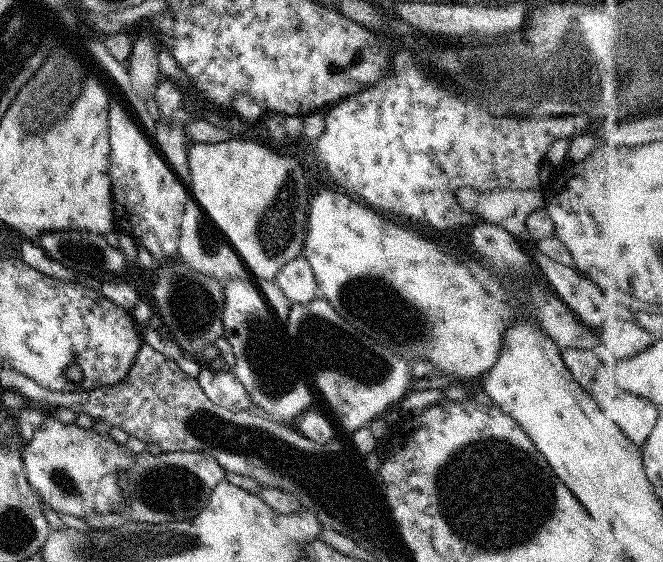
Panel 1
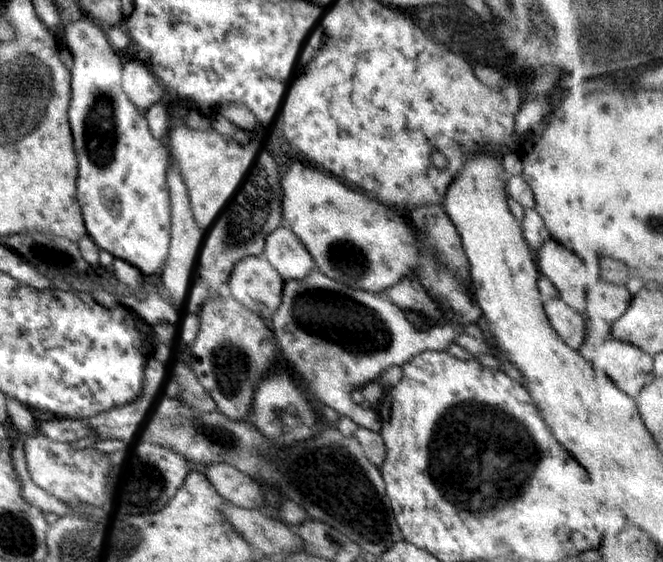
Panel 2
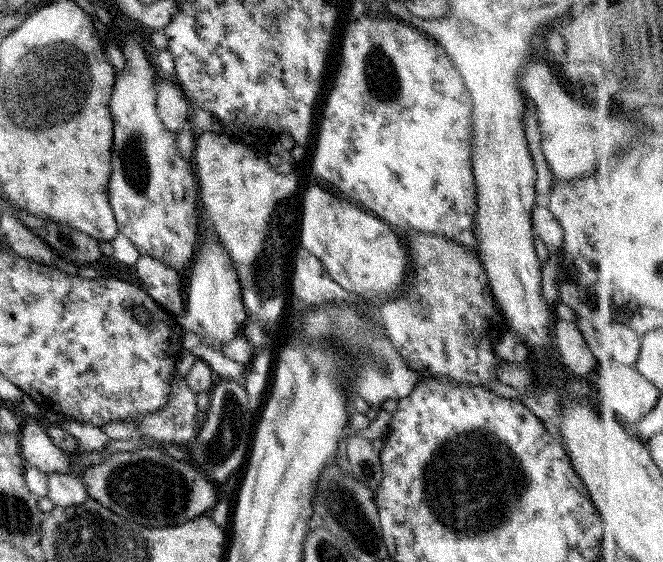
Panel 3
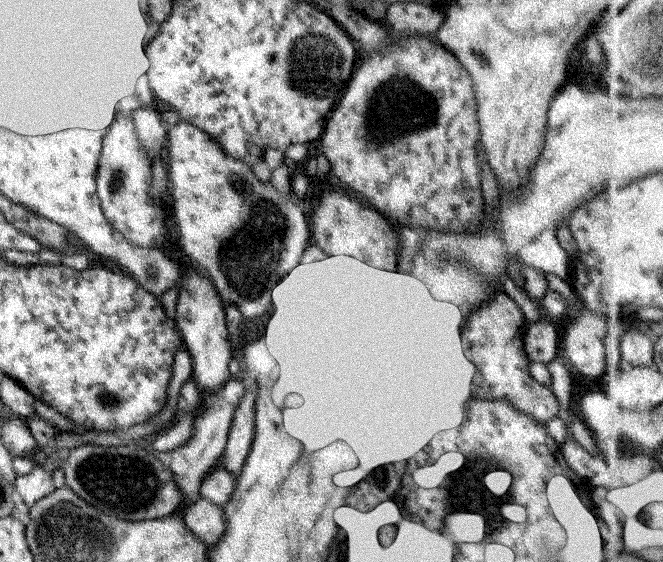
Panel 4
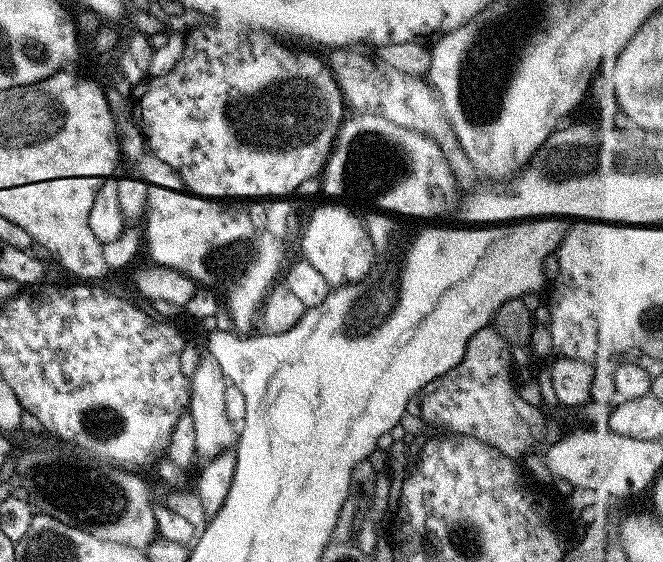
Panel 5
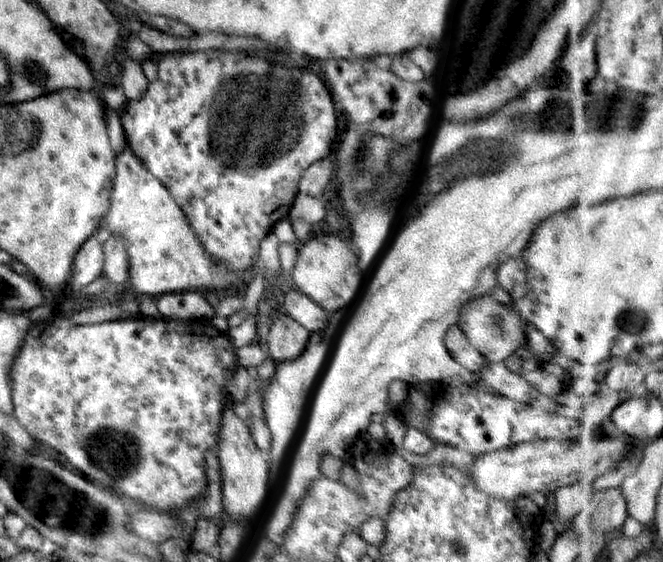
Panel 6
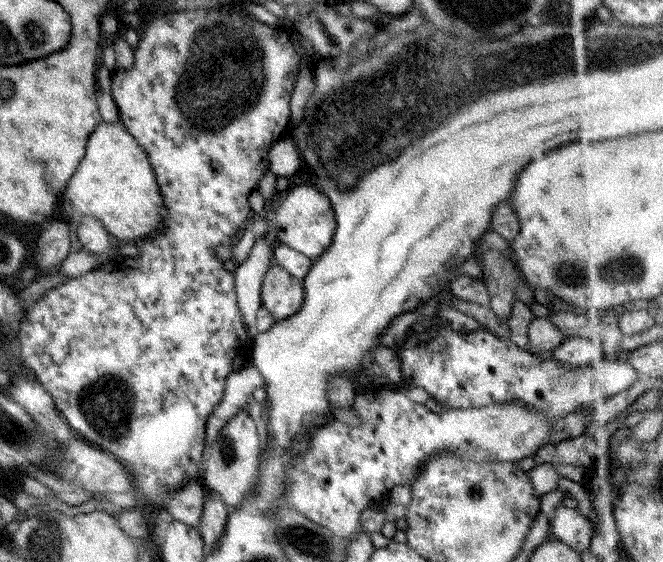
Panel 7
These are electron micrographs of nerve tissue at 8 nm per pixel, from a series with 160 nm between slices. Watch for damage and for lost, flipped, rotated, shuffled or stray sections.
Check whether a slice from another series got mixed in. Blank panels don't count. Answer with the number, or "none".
none

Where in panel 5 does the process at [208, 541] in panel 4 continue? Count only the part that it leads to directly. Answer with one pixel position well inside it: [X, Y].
[170, 558]

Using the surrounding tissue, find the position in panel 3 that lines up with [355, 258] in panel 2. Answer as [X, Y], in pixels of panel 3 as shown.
[367, 278]

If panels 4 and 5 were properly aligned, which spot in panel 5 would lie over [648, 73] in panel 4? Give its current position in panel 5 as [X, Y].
[642, 124]

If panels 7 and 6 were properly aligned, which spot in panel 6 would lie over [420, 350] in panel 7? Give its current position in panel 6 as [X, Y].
[402, 395]

